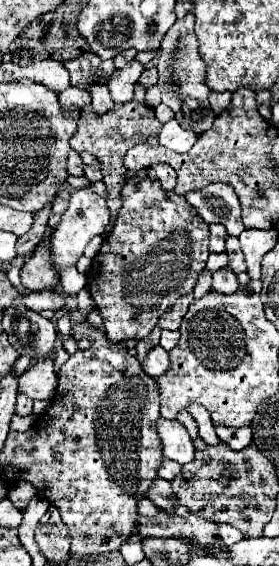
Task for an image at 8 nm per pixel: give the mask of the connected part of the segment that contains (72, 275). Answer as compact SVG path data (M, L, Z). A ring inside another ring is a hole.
M74 265L66 267L60 271L62 275L62 291L68 295L68 297L74 297L80 289L86 287L86 277L82 273L78 273L78 269Z

